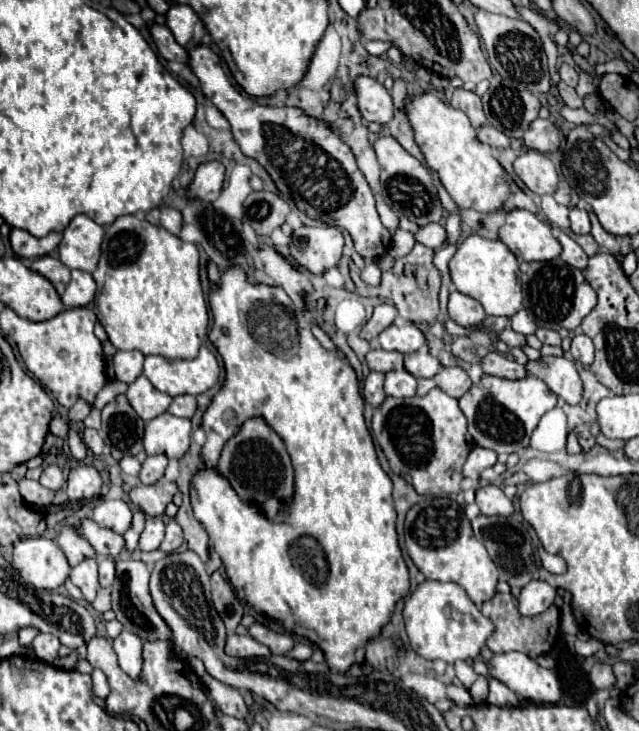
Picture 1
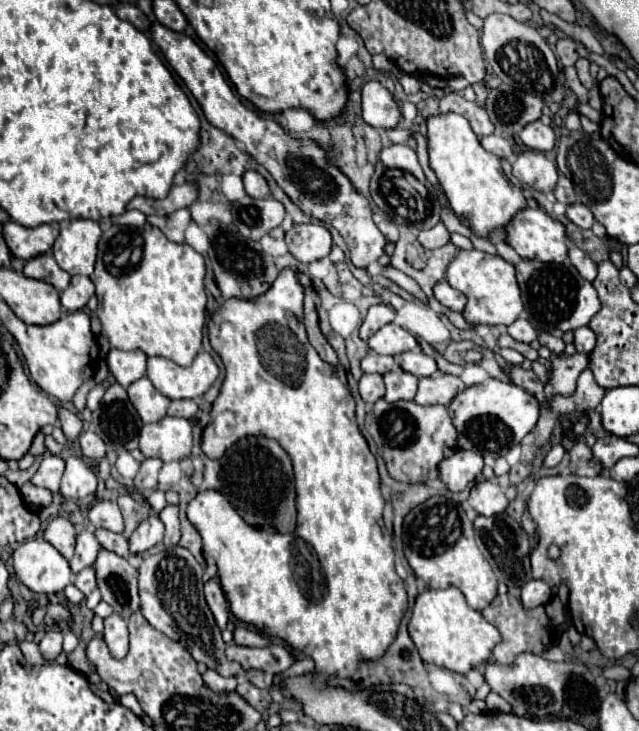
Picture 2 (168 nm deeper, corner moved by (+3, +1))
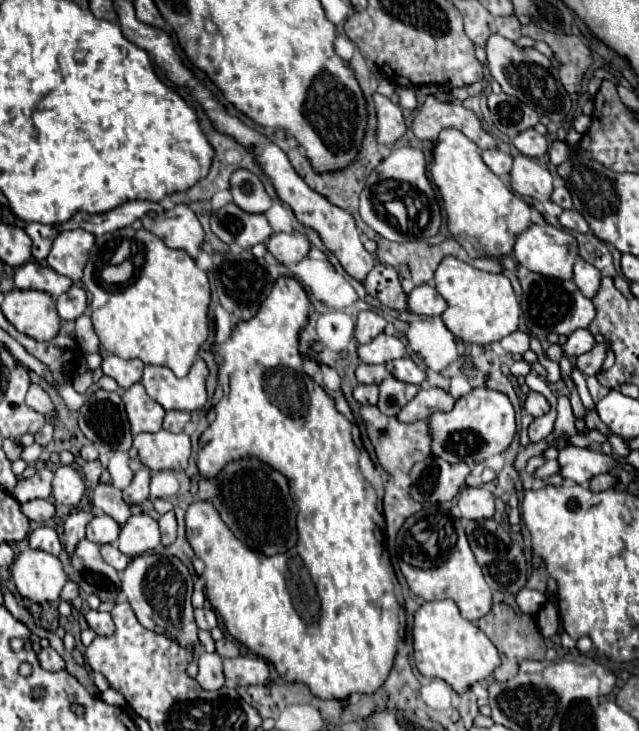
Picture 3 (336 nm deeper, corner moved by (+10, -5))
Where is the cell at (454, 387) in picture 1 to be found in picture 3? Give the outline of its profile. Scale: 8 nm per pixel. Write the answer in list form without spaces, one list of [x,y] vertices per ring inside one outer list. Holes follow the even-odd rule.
[[[422,388],[400,412],[398,420],[400,422],[418,422],[426,420],[434,412],[450,412],[454,406],[454,398],[440,390],[440,388]]]

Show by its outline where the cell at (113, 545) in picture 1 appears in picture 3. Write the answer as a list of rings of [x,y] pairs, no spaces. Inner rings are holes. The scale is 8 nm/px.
[[[102,544],[102,546],[100,546],[100,552],[102,552],[104,562],[108,562],[108,564],[110,564],[112,568],[116,568],[118,572],[122,572],[122,570],[128,566],[128,562],[130,562],[130,558],[124,556],[124,554],[118,550],[116,544]]]

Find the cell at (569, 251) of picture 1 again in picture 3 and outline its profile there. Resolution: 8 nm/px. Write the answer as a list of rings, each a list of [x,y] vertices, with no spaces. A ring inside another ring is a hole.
[[[582,258],[576,260],[574,264],[574,278],[576,286],[580,288],[580,292],[586,296],[586,298],[594,298],[598,288],[600,288],[600,280],[602,280],[602,274],[598,268],[594,268],[592,264],[584,262]]]

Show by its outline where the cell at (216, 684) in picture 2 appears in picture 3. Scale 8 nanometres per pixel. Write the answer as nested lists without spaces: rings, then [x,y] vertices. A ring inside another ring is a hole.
[[[202,652],[198,658],[198,674],[196,682],[204,690],[218,690],[224,686],[224,674],[222,674],[222,658],[218,654]]]

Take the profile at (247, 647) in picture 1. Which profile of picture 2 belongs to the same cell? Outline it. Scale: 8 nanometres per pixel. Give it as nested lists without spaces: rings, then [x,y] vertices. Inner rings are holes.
[[[231,644],[227,646],[227,658],[239,662],[243,668],[259,668],[265,674],[285,672],[295,662],[291,650],[281,644],[271,644],[265,648],[247,648]]]

